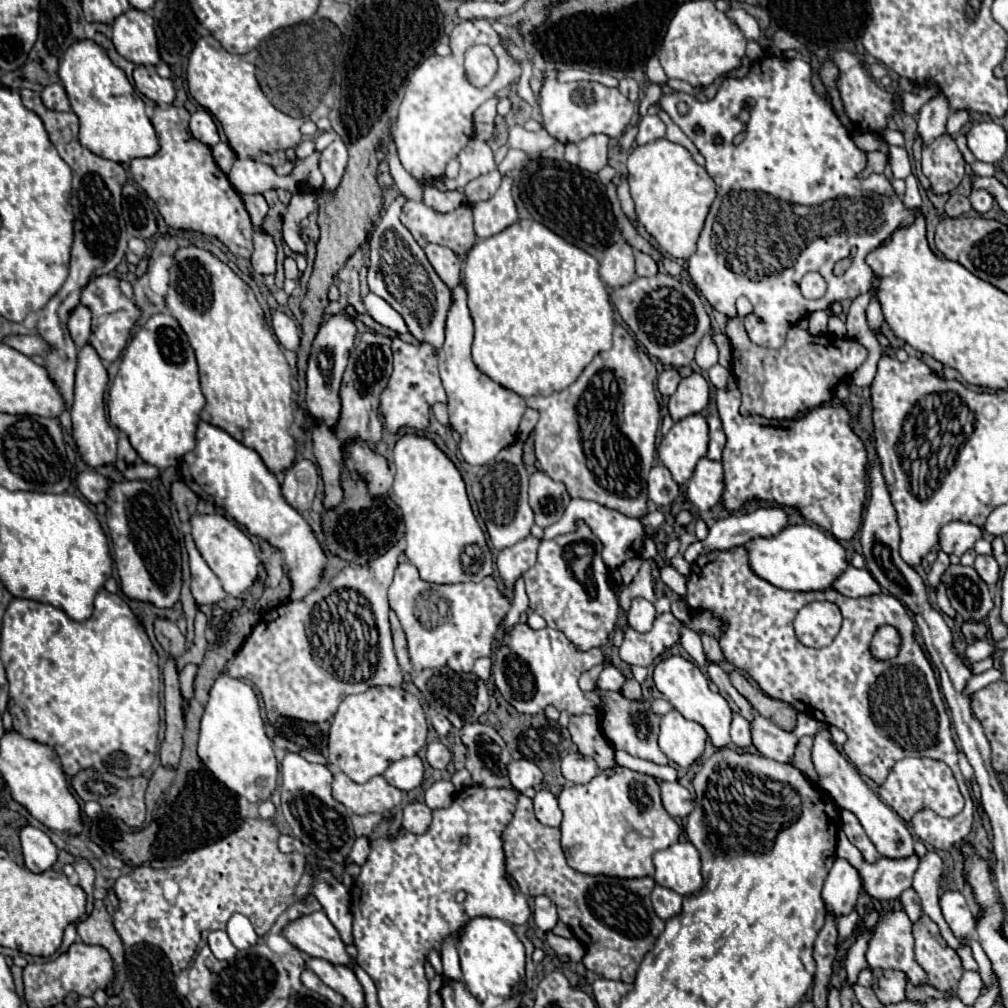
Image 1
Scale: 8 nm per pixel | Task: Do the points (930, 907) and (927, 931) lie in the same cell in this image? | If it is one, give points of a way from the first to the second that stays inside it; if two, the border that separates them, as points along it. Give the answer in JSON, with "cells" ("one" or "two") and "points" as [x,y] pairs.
{"cells":"two","points":[[925,915],[937,924],[945,942],[958,952],[958,955],[962,958],[964,970]]}

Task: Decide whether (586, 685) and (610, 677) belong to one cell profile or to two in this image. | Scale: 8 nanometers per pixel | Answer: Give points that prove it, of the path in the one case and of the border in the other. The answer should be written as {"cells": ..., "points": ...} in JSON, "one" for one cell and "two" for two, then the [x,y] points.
{"cells":"two","points":[[597,689],[597,680],[599,679],[599,674],[601,674],[601,672],[608,665]]}

